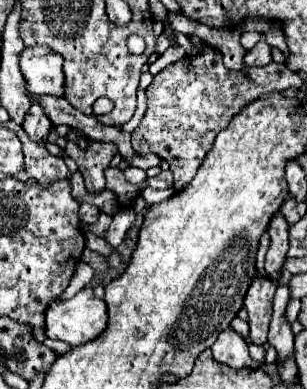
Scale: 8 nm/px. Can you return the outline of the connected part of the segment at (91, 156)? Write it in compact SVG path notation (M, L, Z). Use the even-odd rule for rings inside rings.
M66 139L66 155L72 157L84 175L86 189L96 193L104 189L104 169L110 165L112 157L116 155L116 145L114 143L100 143L88 139L88 147L82 149L78 143L72 143Z

